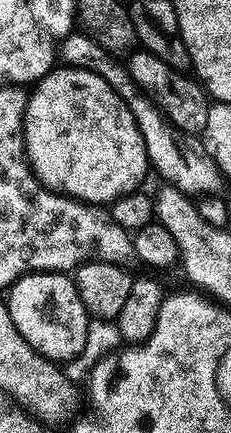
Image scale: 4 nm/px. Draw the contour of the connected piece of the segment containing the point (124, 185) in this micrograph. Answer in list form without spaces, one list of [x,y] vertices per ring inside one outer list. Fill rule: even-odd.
[[[67,65],[53,66],[52,70],[47,75],[43,75],[35,86],[31,88],[28,96],[28,108],[24,110],[24,149],[28,165],[32,169],[32,174],[44,186],[49,187],[51,191],[58,191],[62,195],[68,195],[72,199],[78,199],[81,203],[89,205],[111,205],[115,203],[123,195],[128,195],[131,191],[137,190],[143,184],[140,182],[143,181],[144,174],[149,174],[150,171],[146,141],[142,139],[142,133],[136,124],[134,113],[130,111],[126,101],[98,73]]]

